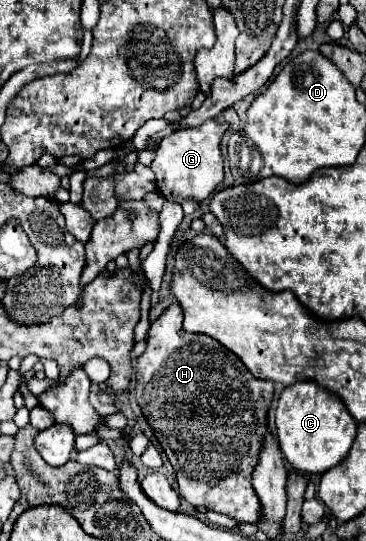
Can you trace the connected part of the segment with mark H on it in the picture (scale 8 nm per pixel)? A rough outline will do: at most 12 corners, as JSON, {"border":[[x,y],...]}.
{"border":[[175,301],[137,403],[191,505],[257,525],[273,383]]}

